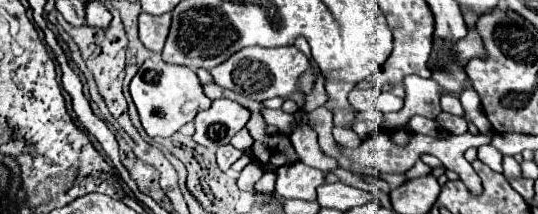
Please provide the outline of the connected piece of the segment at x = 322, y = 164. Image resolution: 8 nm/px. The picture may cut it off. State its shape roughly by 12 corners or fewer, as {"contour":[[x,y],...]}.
{"contour":[[297,126],[291,144],[303,164],[323,172],[337,160],[321,152],[311,126]]}

